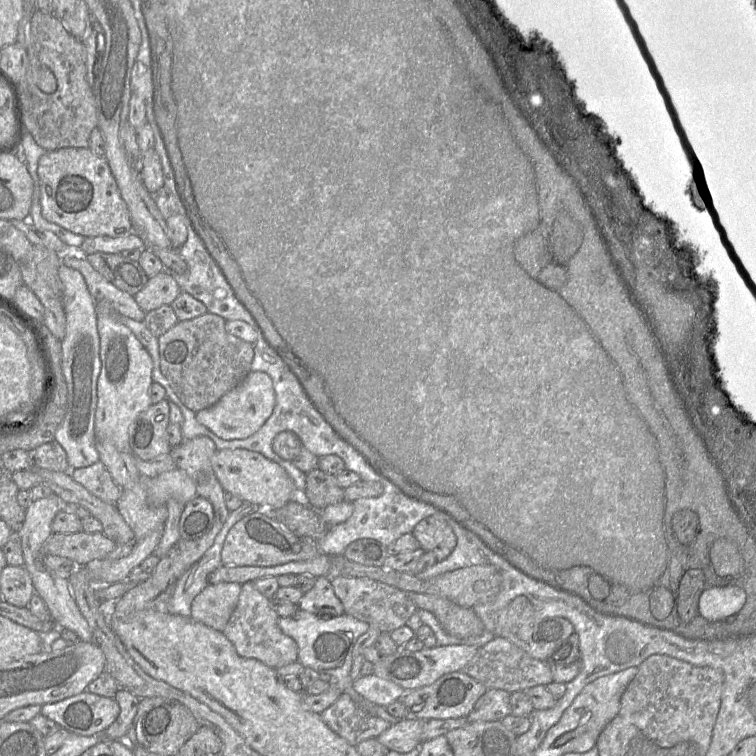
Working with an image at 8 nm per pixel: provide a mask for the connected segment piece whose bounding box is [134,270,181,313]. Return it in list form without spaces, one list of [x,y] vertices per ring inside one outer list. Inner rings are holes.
[[[163,270],[149,278],[145,287],[134,295],[139,307],[150,312],[163,305],[170,305],[181,293],[181,289],[172,273]]]

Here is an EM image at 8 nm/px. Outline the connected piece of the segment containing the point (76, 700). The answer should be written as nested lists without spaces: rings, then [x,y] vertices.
[[[85,691],[58,702],[43,705],[40,714],[70,733],[93,736],[104,734],[118,718],[120,707],[114,698]]]

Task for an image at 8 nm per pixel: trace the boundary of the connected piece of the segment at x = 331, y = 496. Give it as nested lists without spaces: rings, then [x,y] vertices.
[[[316,468],[306,474],[302,498],[312,508],[322,511],[325,507],[344,501],[344,488],[340,487],[334,475]]]

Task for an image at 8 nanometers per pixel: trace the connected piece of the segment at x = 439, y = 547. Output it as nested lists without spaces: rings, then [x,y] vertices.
[[[434,516],[419,521],[411,533],[420,547],[434,553],[438,561],[447,558],[457,544],[453,529],[443,519]]]

